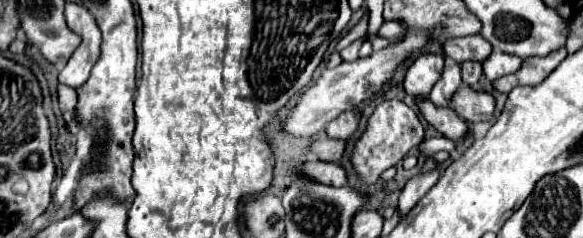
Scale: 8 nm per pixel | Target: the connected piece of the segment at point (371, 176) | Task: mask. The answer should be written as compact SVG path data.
M390 99L390 101L382 101L374 113L368 119L368 125L364 129L364 133L360 135L360 139L354 143L352 155L350 155L350 163L356 171L356 177L360 183L376 183L380 173L388 167L394 167L398 161L404 159L404 155L416 147L420 141L424 139L424 129L422 123L418 119L418 115L402 101L398 99Z

